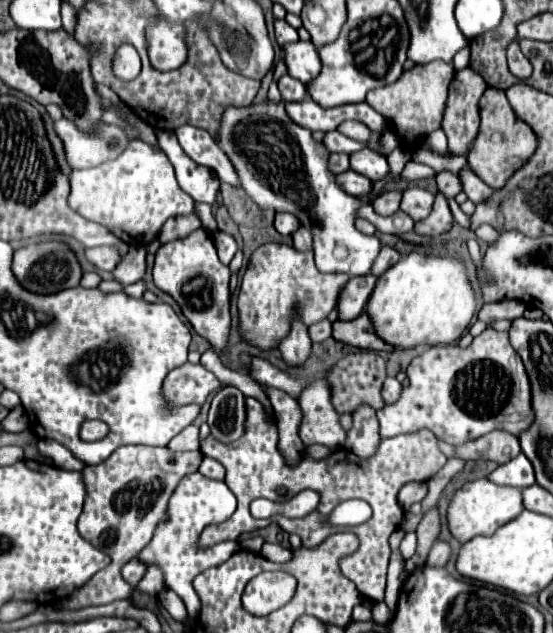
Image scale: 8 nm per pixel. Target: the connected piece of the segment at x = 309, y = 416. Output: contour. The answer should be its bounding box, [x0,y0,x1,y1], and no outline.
[296,379,346,451]

